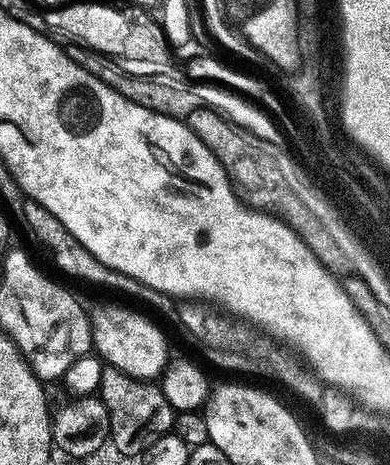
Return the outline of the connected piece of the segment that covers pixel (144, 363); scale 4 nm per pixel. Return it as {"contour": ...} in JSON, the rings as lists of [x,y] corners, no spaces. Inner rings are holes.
{"contour":[[[98,306],[94,311],[89,311],[88,319],[93,349],[106,366],[114,366],[120,372],[139,380],[154,380],[161,375],[168,361],[168,353],[166,354],[166,338],[156,323],[149,322],[144,315],[137,314],[126,306]]]}

